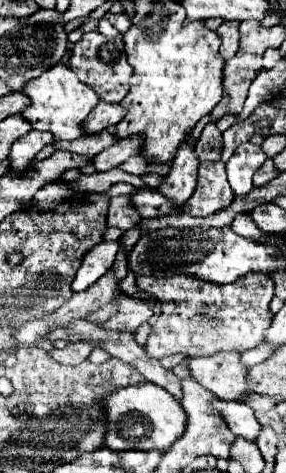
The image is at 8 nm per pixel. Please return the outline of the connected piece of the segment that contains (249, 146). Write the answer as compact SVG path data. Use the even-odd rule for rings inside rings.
M250 141L242 143L236 149L236 153L226 163L228 181L230 181L230 187L234 189L236 195L244 195L254 187L252 185L252 175L264 163L266 157L268 155L264 153L264 149L260 145L250 143Z

